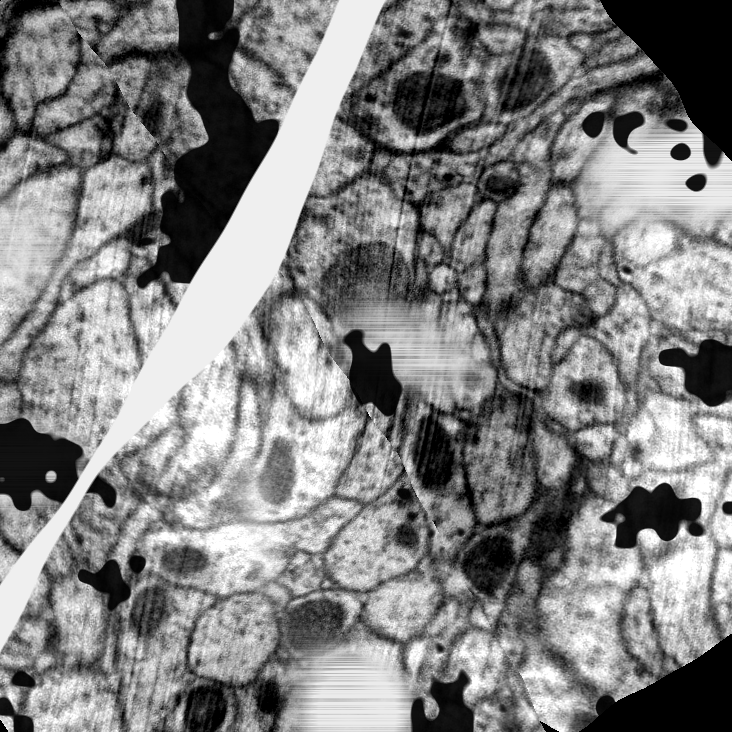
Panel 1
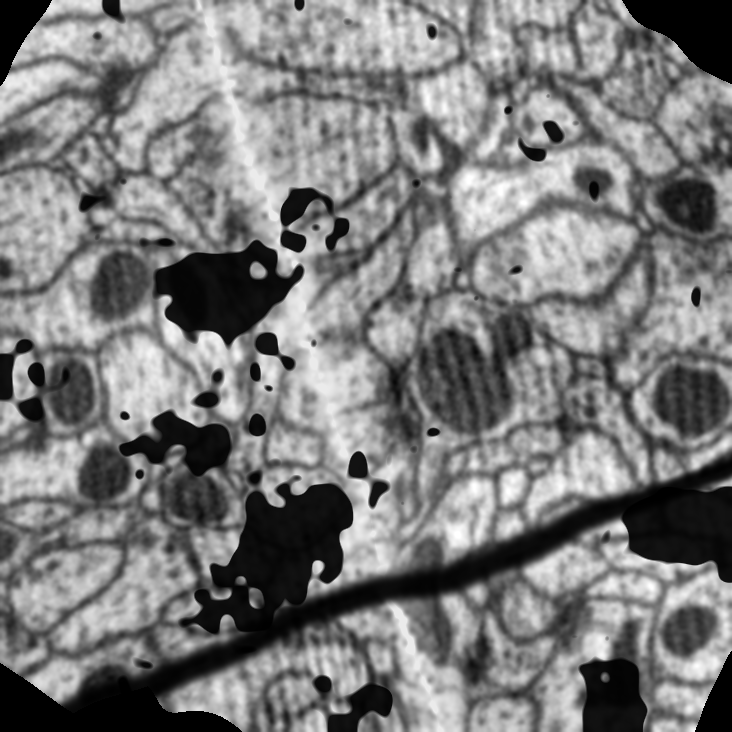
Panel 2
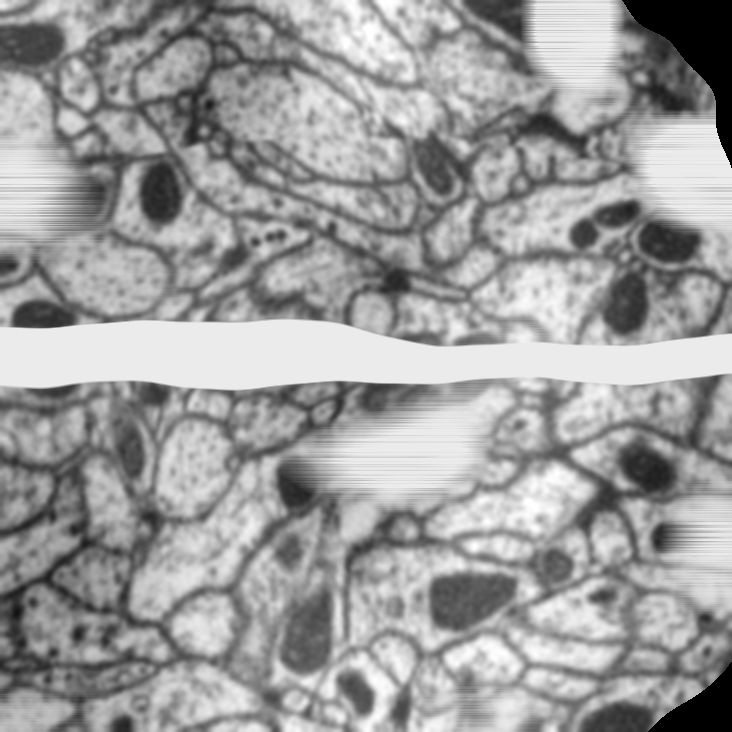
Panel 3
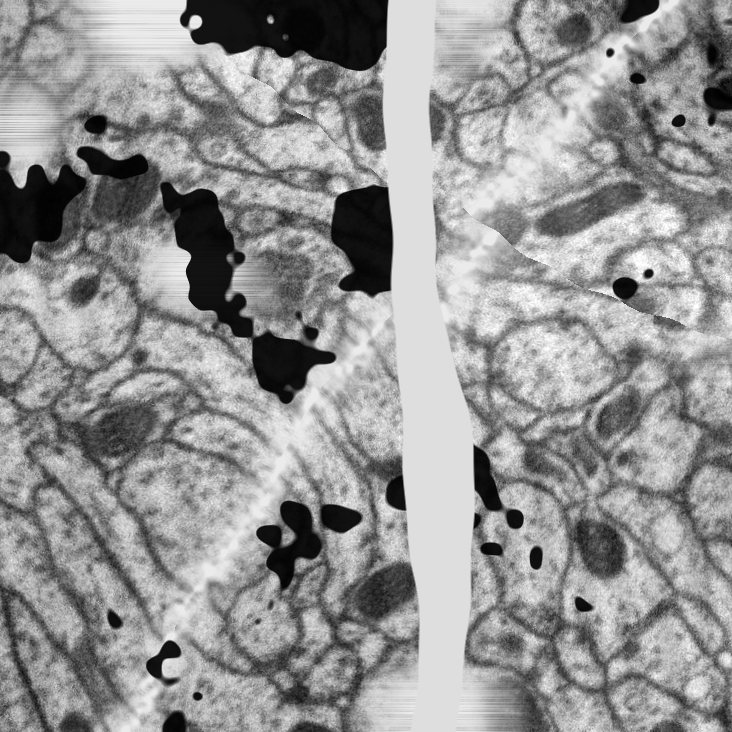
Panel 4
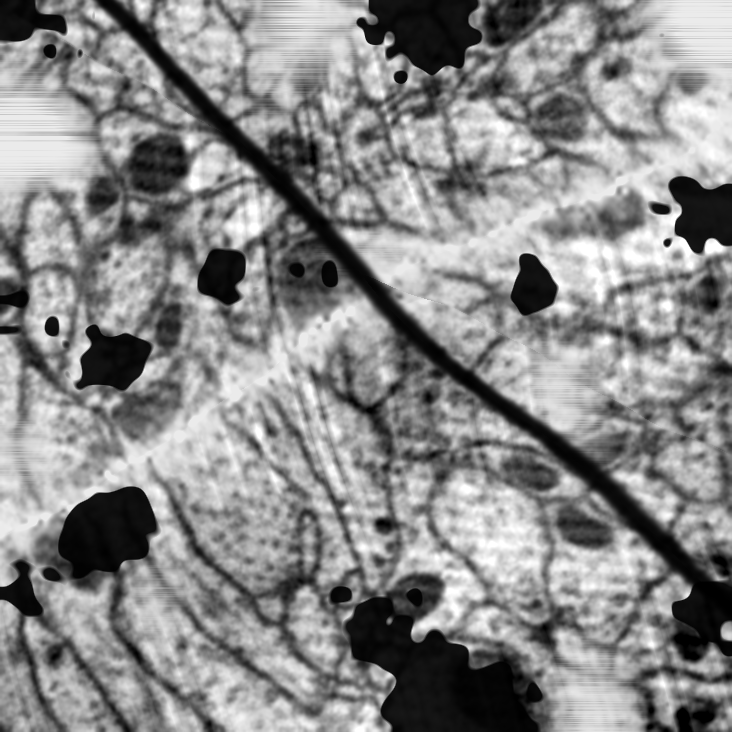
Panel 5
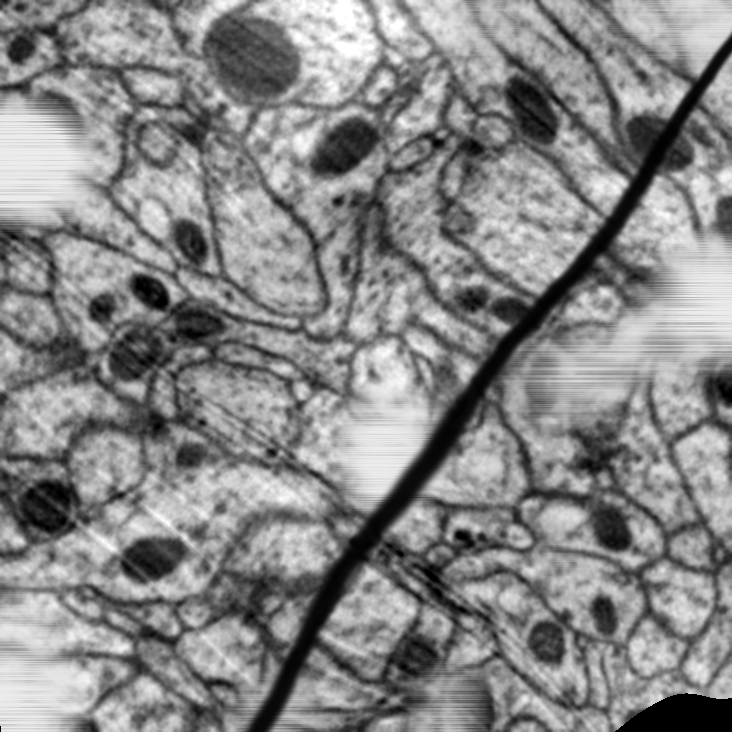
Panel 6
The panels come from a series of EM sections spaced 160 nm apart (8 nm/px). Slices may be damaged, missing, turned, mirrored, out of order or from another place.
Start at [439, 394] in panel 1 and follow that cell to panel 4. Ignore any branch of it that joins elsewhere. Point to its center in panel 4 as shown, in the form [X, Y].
[274, 281]

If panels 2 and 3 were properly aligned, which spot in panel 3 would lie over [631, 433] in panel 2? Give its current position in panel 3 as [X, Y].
[584, 478]

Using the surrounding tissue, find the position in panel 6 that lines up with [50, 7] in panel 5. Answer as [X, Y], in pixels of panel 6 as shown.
[710, 651]

